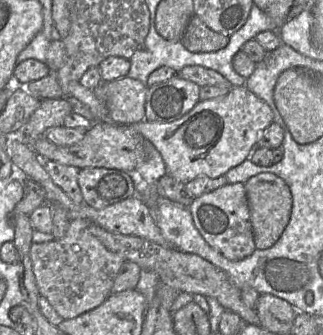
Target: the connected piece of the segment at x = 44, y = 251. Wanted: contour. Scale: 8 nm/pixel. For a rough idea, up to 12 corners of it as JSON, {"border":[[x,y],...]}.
{"border":[[71,220],[33,242],[40,296],[63,319],[100,306],[124,259]]}

